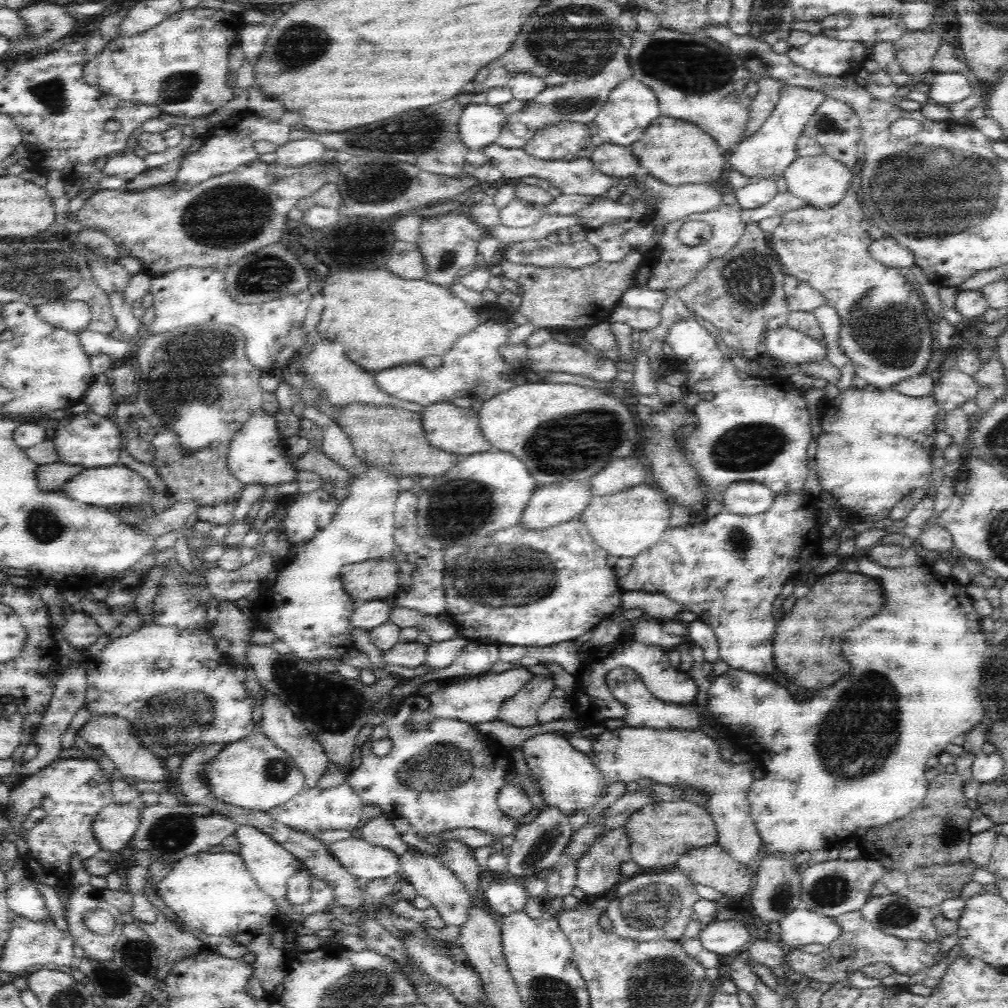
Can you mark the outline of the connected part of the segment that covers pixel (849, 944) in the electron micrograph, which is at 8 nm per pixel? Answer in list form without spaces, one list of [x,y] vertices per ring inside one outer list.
[[[861,910],[838,914],[836,922],[842,927],[842,934],[832,944],[825,947],[819,955],[806,953],[802,949],[796,949],[787,953],[787,963],[792,970],[797,970],[810,980],[818,980],[824,984],[834,984],[836,980],[844,985],[848,984],[846,974],[851,970],[860,970],[872,962],[885,962],[898,972],[898,974],[912,975],[920,972],[922,968],[928,968],[934,962],[934,954],[940,950],[938,943],[926,943],[924,941],[909,940],[886,934],[868,922]]]

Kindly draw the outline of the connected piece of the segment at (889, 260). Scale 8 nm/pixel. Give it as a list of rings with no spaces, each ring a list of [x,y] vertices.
[[[883,237],[872,241],[868,253],[878,264],[899,270],[900,268],[911,269],[914,264],[912,253],[908,249],[898,245],[894,239]]]

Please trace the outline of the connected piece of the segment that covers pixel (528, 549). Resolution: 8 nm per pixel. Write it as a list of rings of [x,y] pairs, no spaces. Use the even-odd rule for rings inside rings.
[[[578,519],[548,529],[537,530],[526,529],[522,524],[518,524],[505,530],[498,530],[489,536],[478,538],[475,542],[446,548],[442,552],[445,563],[445,578],[443,579],[445,590],[444,610],[451,618],[452,624],[456,626],[457,635],[464,637],[466,642],[488,642],[498,646],[552,646],[552,644],[558,644],[558,642],[575,640],[578,636],[591,632],[599,622],[612,617],[615,611],[621,607],[624,591],[615,576],[614,567],[608,566],[606,552],[596,544],[587,532],[586,526]]]

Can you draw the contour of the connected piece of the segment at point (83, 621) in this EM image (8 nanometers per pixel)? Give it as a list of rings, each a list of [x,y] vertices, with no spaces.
[[[76,609],[62,625],[60,633],[77,650],[84,650],[94,644],[103,630],[84,611]]]

